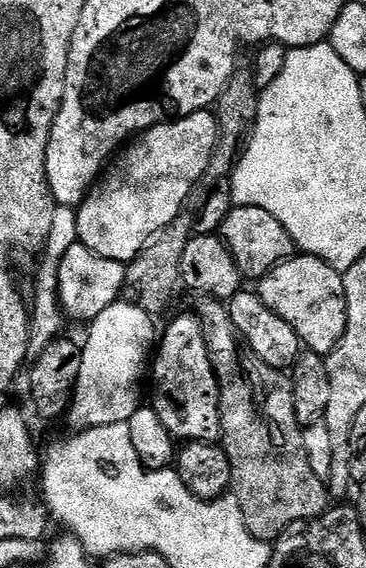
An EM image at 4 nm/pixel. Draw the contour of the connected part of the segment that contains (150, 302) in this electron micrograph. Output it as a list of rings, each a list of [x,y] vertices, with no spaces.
[[[235,72],[234,78],[224,87],[218,96],[216,116],[218,118],[218,138],[212,159],[208,163],[208,171],[202,176],[196,188],[186,200],[185,211],[164,231],[156,231],[156,235],[142,248],[142,254],[126,265],[126,281],[123,283],[121,296],[130,304],[140,307],[145,313],[159,315],[170,305],[174,292],[180,289],[180,258],[184,255],[184,247],[188,247],[192,236],[192,213],[199,206],[200,199],[206,194],[208,187],[217,181],[225,181],[234,172],[235,164],[243,152],[244,146],[258,118],[258,99],[260,90],[254,86],[254,78],[249,72]]]

